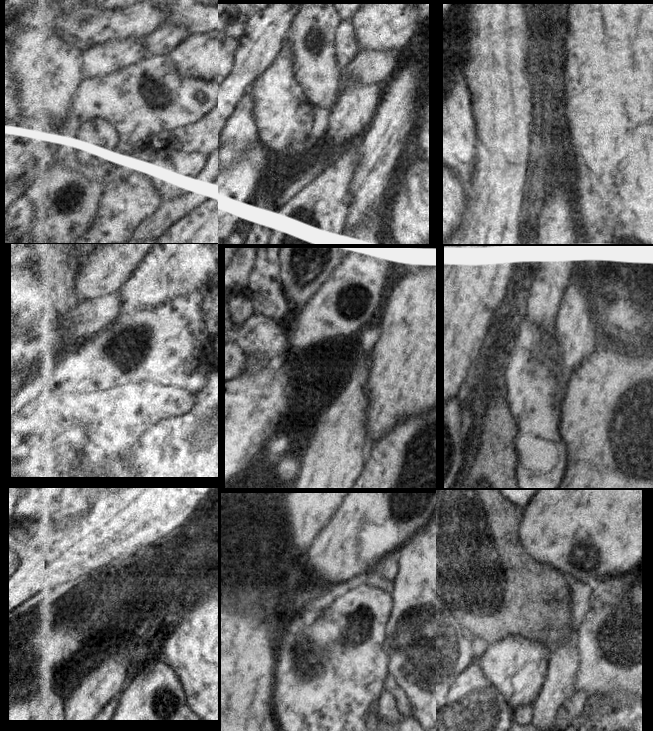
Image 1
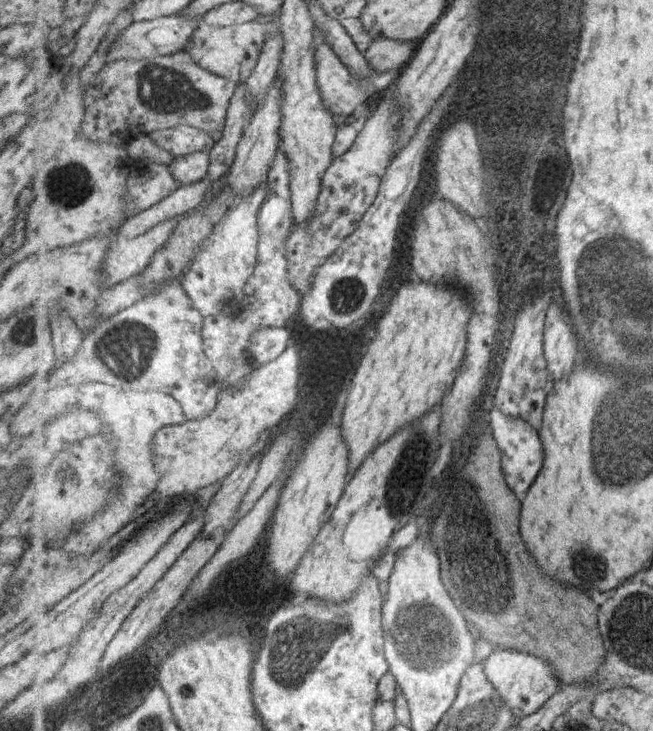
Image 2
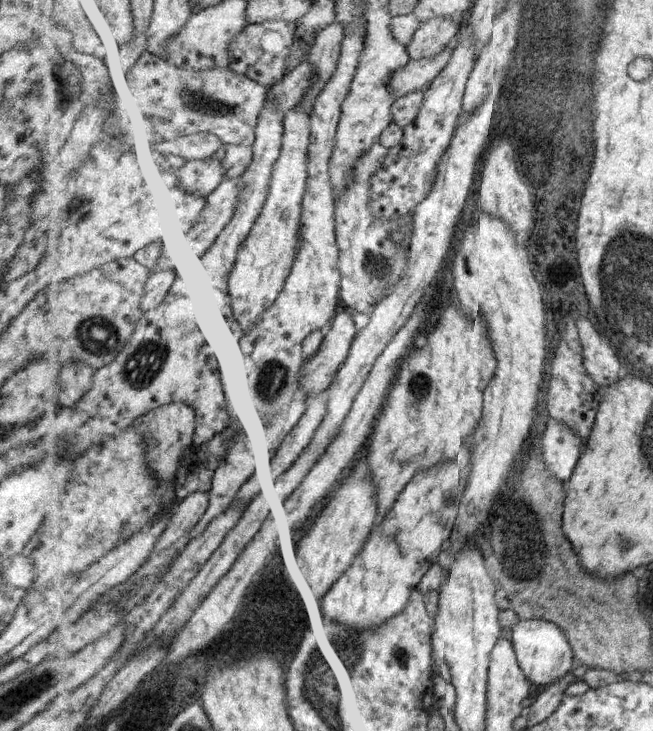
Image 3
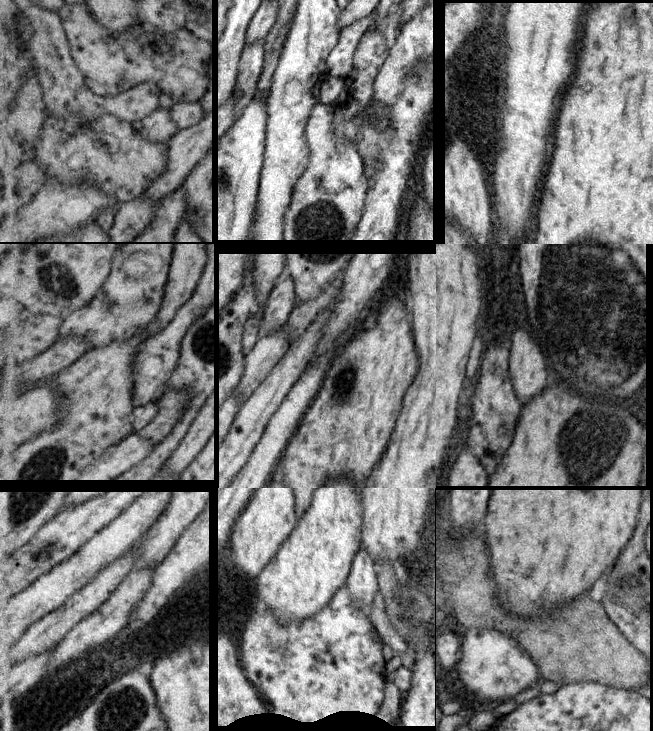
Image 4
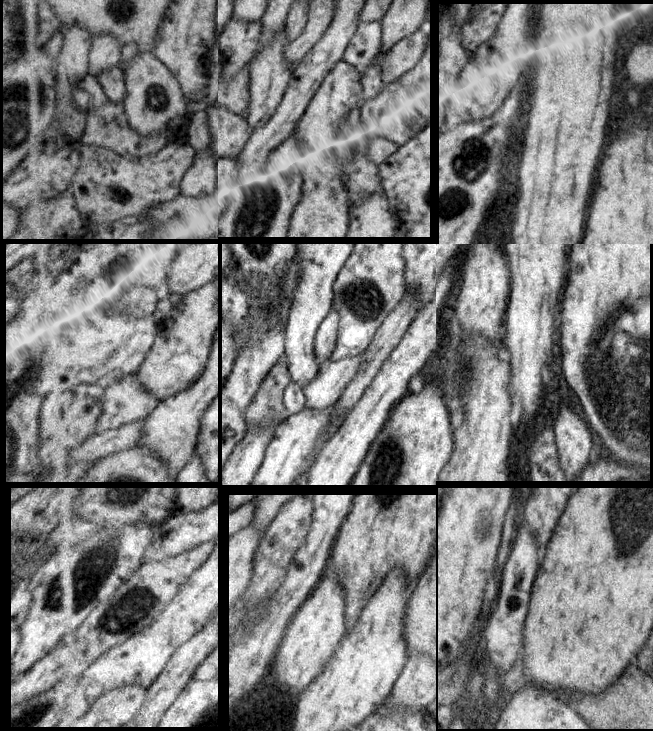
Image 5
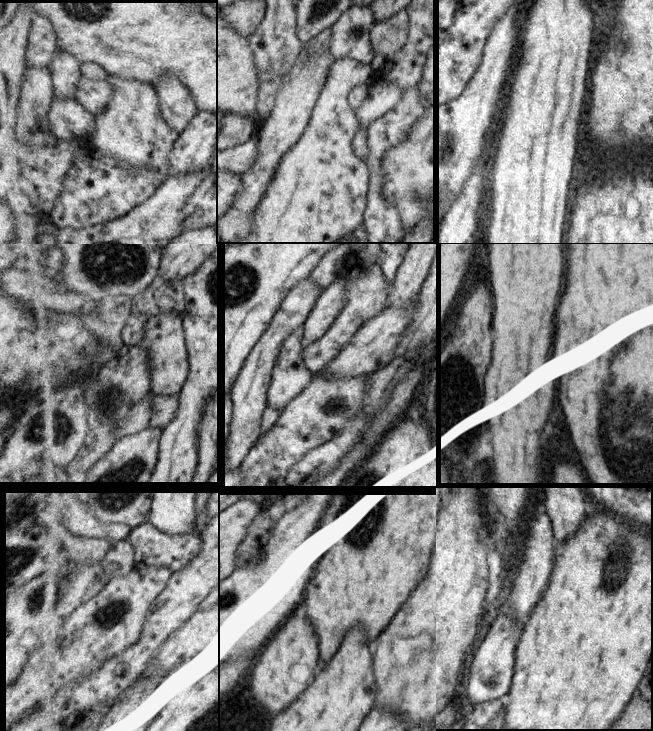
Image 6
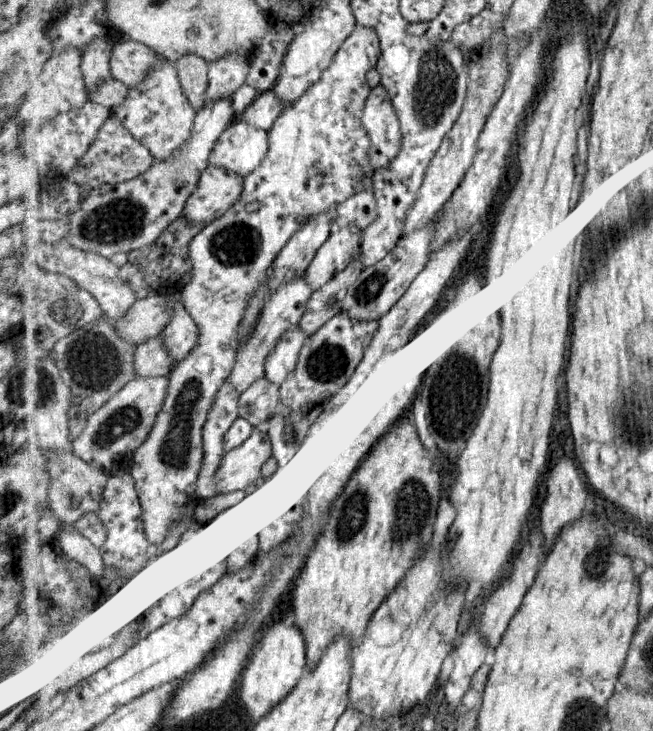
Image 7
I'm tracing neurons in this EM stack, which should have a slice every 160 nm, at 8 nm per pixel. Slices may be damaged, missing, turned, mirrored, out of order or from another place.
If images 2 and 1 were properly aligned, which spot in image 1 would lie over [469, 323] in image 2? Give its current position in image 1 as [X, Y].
[477, 337]

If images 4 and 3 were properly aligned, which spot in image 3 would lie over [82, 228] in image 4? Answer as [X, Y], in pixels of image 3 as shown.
[124, 278]

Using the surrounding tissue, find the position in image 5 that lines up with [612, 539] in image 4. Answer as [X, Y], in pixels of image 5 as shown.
[652, 589]

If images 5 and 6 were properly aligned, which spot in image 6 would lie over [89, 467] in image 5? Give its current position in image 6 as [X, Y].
[77, 468]

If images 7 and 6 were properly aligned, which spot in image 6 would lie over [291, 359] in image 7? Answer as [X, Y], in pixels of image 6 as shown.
[293, 402]

